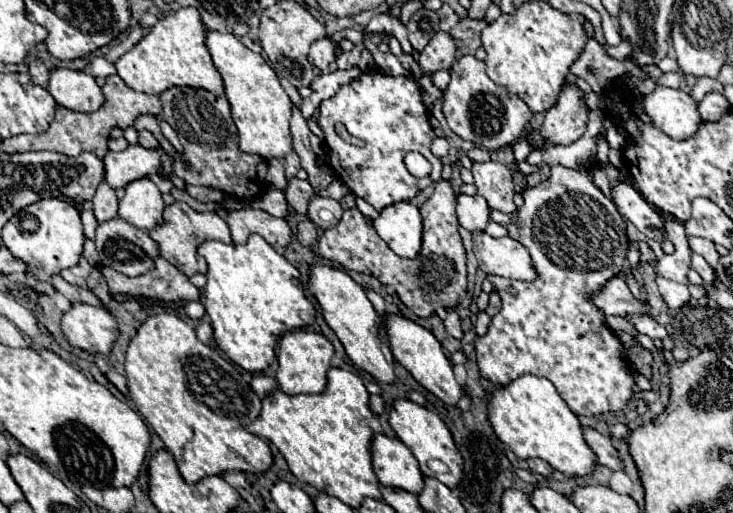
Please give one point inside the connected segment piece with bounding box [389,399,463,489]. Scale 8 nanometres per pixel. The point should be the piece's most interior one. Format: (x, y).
(422, 431)

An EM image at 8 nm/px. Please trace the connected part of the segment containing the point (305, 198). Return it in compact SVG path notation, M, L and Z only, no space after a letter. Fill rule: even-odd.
M293 177L293 179L289 179L289 183L287 183L285 197L287 197L287 203L289 203L297 213L305 215L309 201L315 197L315 191L313 191L313 187L309 185L309 181L301 181L301 179Z

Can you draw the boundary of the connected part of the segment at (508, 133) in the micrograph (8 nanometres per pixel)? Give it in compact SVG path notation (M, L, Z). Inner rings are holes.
M461 55L451 65L451 81L443 91L443 115L449 129L461 139L487 149L499 149L519 137L533 113L523 99L487 77L481 59L475 55Z

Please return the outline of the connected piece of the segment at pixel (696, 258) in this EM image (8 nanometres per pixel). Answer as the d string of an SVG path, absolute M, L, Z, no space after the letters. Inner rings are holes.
M696 253L691 255L691 266L701 275L701 278L707 283L714 283L715 281L715 272L711 266Z

